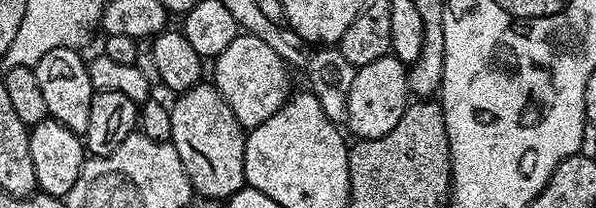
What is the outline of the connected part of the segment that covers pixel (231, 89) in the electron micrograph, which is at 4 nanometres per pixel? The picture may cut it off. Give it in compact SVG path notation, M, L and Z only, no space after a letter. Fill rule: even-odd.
M240 32L239 37L233 39L233 43L229 43L229 47L225 47L225 51L221 51L219 57L214 58L213 65L215 65L213 78L215 90L223 96L225 103L229 103L229 111L237 115L237 123L241 123L244 130L250 131L265 123L265 119L269 119L269 115L276 113L288 97L292 96L290 77L292 74L289 72L289 66L283 62L281 55L277 55L277 51L273 51L273 47L269 47L269 43L257 39L257 35L252 33Z

